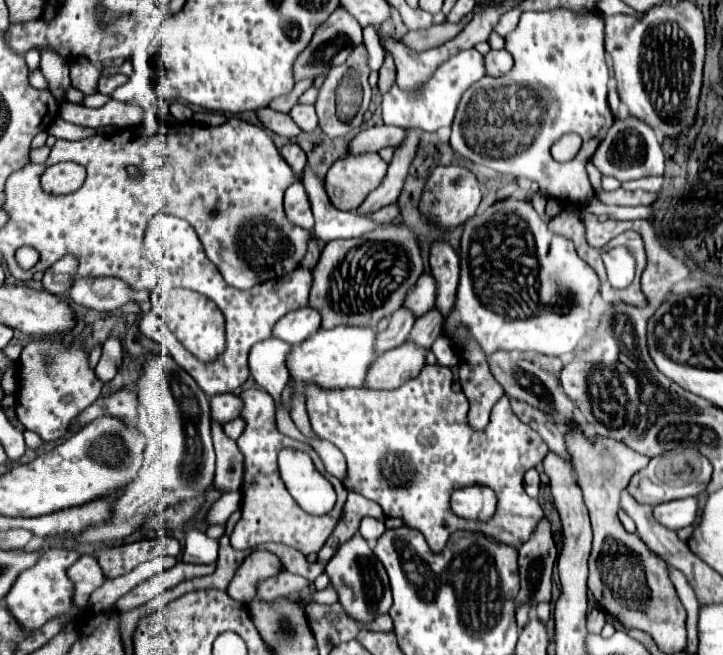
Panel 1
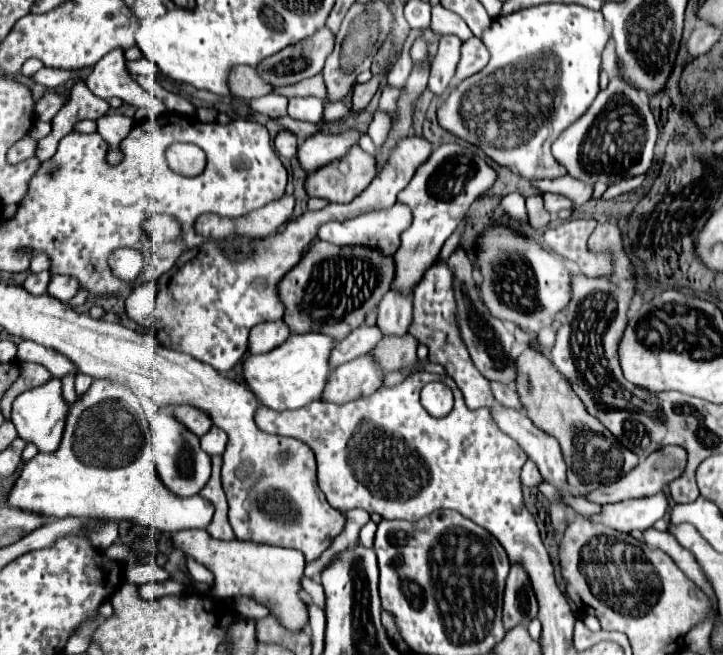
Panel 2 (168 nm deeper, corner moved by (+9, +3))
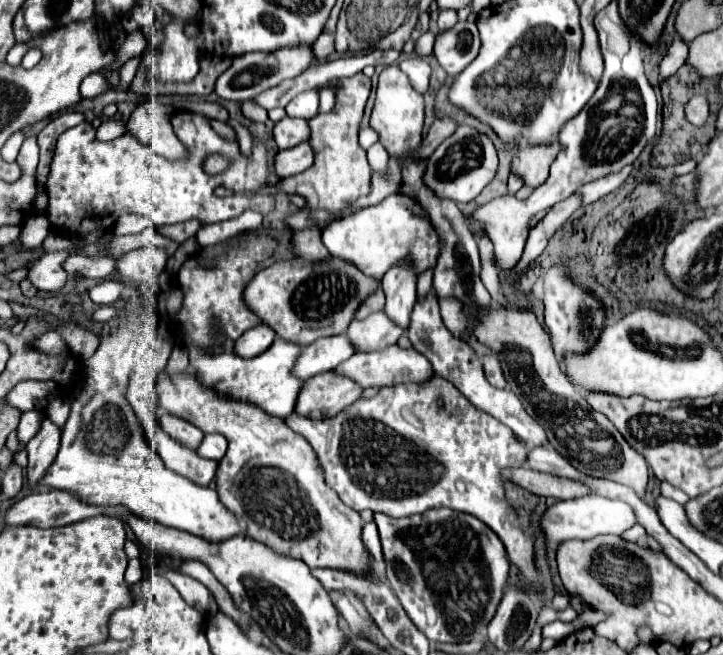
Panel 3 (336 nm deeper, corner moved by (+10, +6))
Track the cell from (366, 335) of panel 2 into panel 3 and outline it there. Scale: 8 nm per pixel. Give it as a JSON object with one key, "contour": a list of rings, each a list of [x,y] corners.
{"contour":[[[345,334],[315,340],[301,350],[301,356],[297,356],[293,376],[297,376],[299,380],[309,380],[321,372],[337,368],[341,362],[351,358],[351,354],[355,354],[355,348]]]}

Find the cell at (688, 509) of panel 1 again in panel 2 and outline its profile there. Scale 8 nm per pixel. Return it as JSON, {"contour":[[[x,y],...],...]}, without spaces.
{"contour":[[[656,493],[644,499],[630,499],[614,505],[604,505],[600,515],[590,517],[594,523],[608,525],[616,531],[630,533],[632,529],[648,529],[658,519],[662,519],[670,509],[670,501],[666,493]]]}

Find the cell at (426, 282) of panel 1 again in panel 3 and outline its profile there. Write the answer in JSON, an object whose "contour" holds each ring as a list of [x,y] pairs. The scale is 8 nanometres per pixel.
{"contour":[[[377,312],[373,316],[367,316],[363,322],[353,320],[345,334],[349,340],[353,340],[353,348],[357,348],[357,352],[375,352],[395,344],[403,330],[397,328],[385,316],[385,312]]]}

